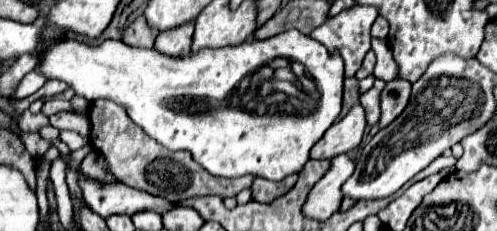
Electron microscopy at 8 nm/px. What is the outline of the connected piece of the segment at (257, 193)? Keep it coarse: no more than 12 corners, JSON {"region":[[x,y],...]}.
{"region":[[297,174],[281,182],[255,178],[253,200],[271,204],[297,182]]}

